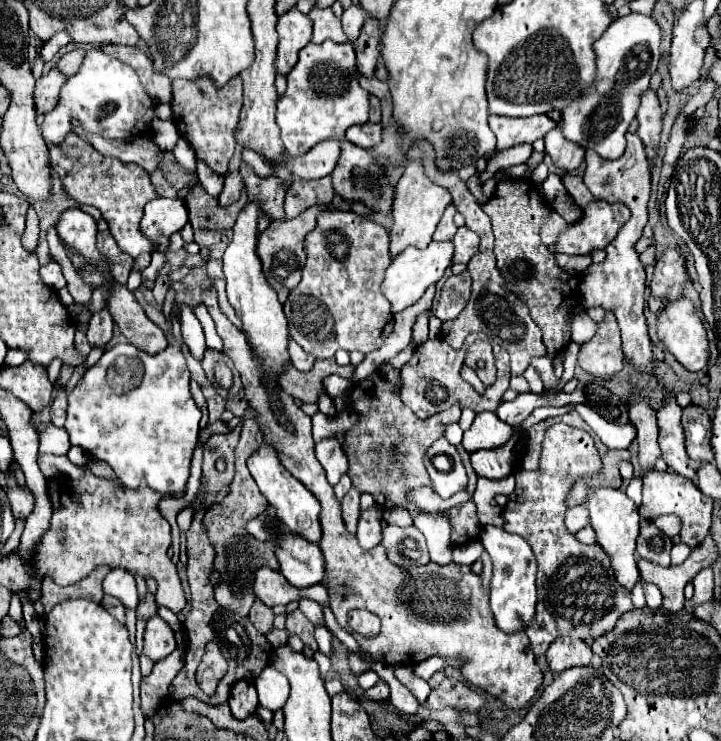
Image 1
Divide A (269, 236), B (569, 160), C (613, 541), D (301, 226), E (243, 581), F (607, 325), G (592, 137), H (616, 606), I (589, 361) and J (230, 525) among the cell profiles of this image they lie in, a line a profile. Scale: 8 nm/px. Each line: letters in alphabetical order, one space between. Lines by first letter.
A D
B
C
E J
F I
G
H

